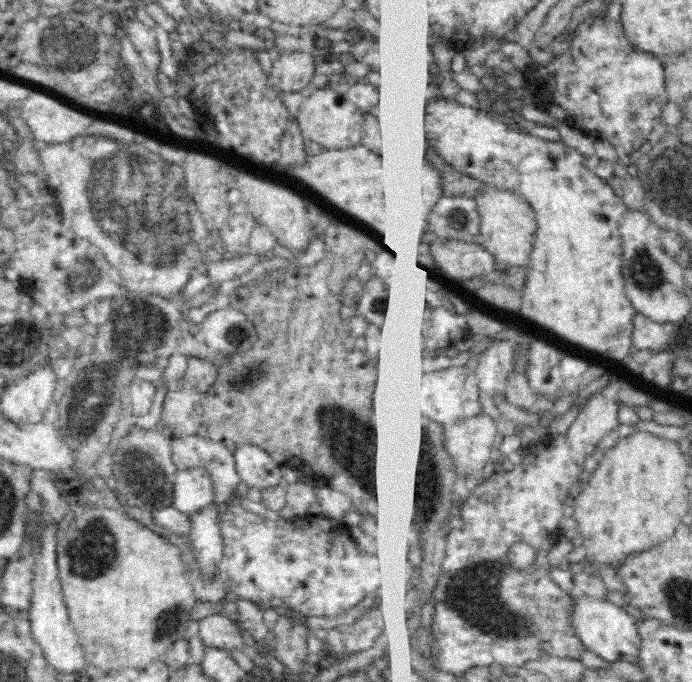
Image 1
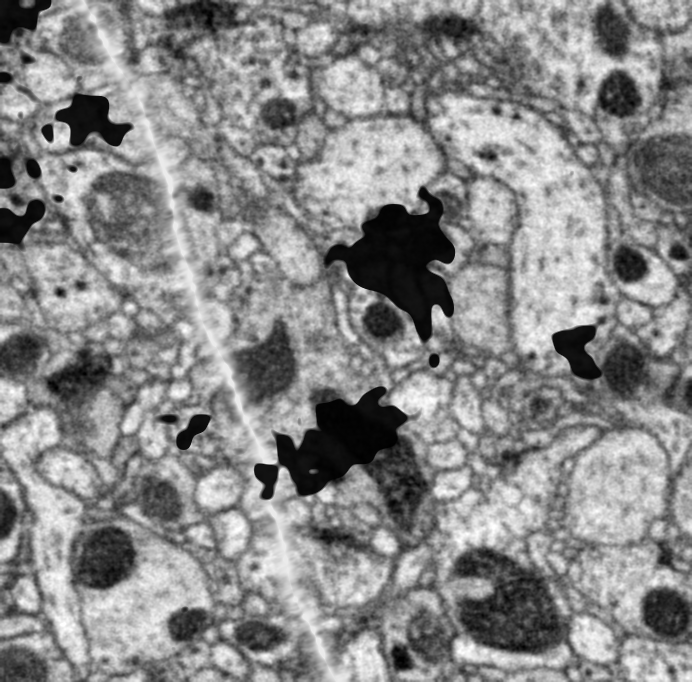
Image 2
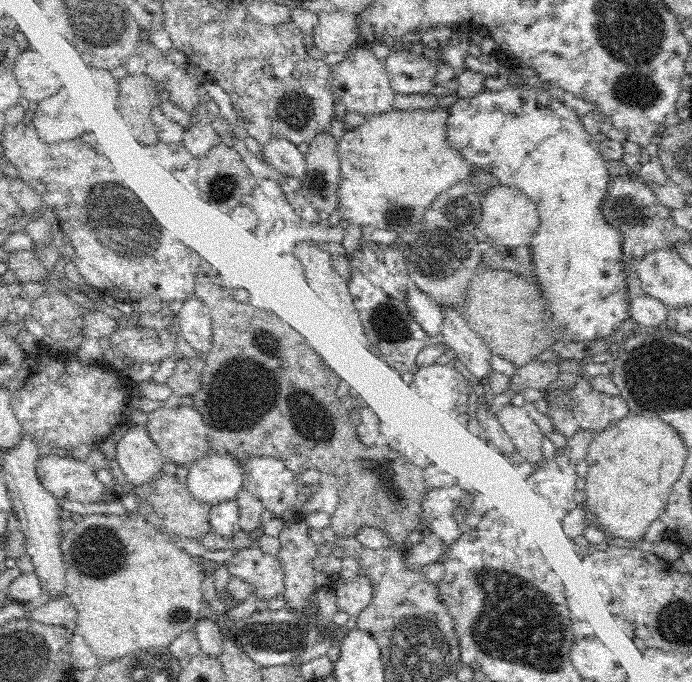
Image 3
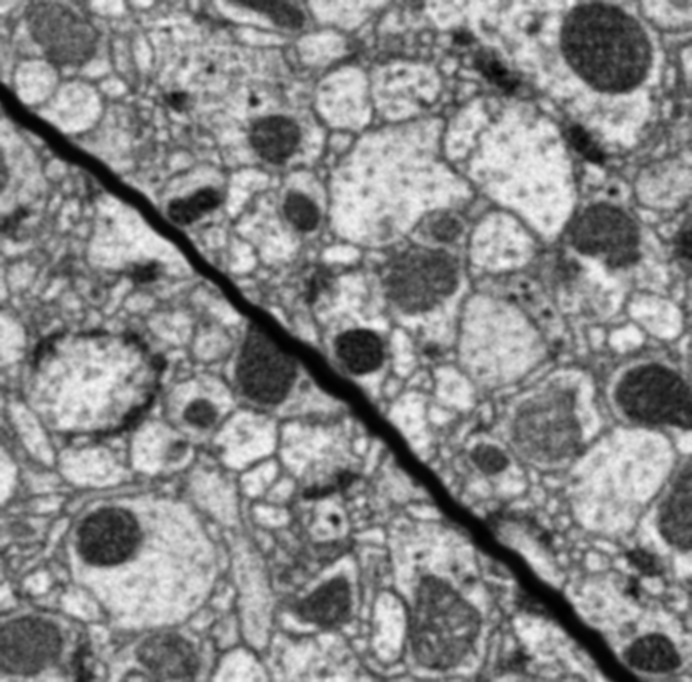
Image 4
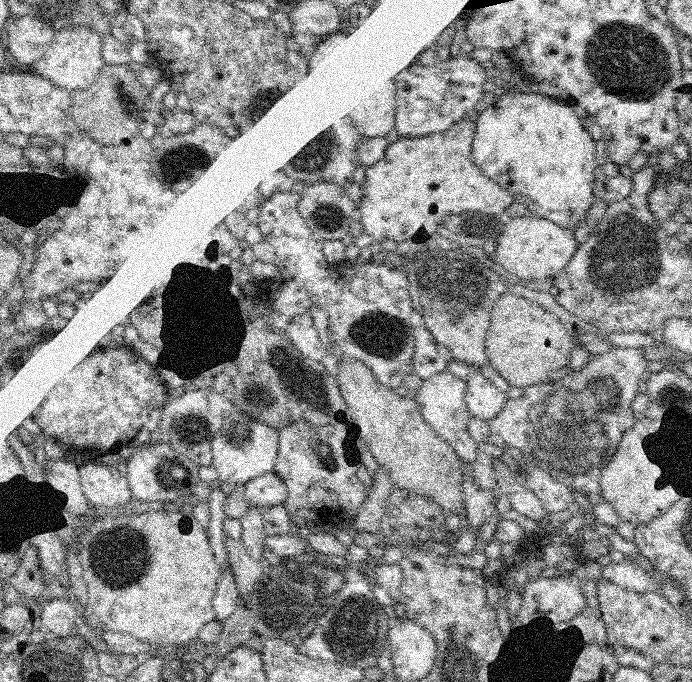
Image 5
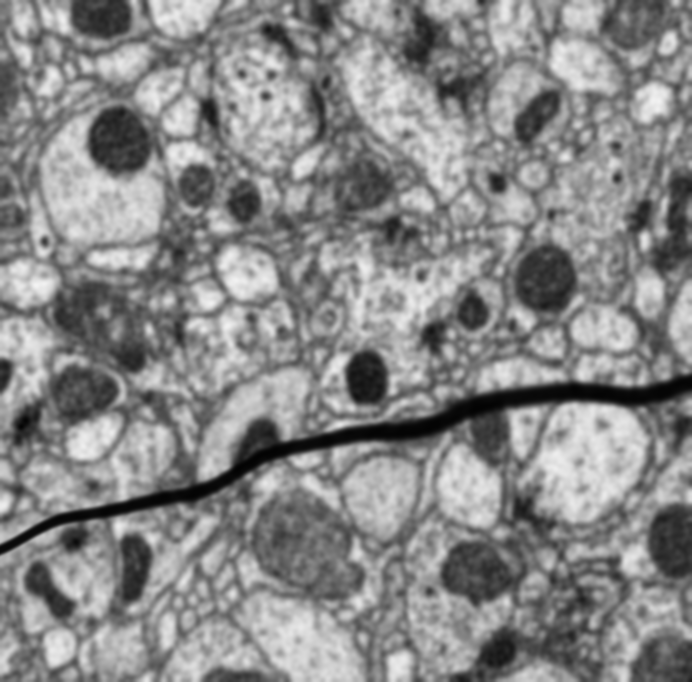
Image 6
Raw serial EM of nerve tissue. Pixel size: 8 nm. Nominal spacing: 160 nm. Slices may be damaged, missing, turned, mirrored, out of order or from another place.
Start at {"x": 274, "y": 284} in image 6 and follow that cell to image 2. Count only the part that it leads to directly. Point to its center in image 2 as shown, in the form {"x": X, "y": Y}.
{"x": 218, "y": 490}

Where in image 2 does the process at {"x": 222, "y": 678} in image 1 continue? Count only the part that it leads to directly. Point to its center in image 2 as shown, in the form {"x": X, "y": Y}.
{"x": 228, "y": 660}

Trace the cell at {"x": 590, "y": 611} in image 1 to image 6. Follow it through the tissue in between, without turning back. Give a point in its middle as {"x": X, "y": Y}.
{"x": 59, "y": 647}

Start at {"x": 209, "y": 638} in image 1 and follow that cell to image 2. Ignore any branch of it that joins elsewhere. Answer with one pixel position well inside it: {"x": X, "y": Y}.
{"x": 266, "y": 641}

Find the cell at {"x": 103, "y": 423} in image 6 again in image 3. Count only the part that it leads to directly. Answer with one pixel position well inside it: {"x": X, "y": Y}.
{"x": 359, "y": 678}

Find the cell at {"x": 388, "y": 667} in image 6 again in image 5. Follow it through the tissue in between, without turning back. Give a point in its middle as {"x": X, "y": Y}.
{"x": 679, "y": 332}

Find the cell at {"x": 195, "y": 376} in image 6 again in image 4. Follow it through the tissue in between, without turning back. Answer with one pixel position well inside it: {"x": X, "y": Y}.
{"x": 320, "y": 456}

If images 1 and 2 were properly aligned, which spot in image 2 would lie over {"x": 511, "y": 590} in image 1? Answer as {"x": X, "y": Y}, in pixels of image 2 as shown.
{"x": 490, "y": 590}

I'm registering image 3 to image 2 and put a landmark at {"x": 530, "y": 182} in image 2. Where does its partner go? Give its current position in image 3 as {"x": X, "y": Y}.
{"x": 545, "y": 178}

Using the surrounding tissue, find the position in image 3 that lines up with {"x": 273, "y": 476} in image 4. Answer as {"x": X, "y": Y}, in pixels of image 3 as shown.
{"x": 247, "y": 503}

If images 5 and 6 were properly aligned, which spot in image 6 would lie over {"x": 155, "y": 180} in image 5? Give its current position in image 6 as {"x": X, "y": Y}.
{"x": 463, "y": 155}

